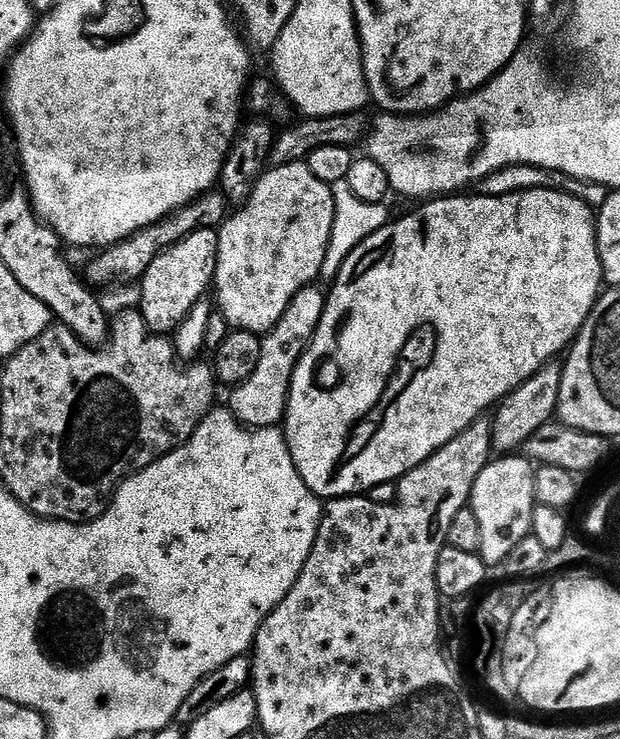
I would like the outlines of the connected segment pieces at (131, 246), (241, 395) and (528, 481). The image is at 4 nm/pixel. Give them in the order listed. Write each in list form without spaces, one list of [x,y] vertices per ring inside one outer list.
[[[216,190],[205,192],[198,199],[189,202],[186,207],[179,208],[166,218],[146,226],[141,232],[134,233],[127,240],[121,240],[120,243],[113,244],[99,254],[93,255],[96,257],[89,262],[88,269],[82,272],[83,279],[96,290],[108,288],[111,284],[133,283],[132,285],[135,285],[144,279],[146,270],[150,268],[150,262],[154,262],[154,258],[158,258],[158,254],[170,250],[170,246],[182,242],[182,238],[194,234],[194,230],[219,229],[229,212],[230,201],[227,196]]]
[[[320,286],[303,288],[294,294],[294,299],[290,301],[290,306],[286,306],[286,314],[269,332],[262,336],[262,358],[258,358],[258,366],[254,369],[254,374],[246,378],[246,382],[235,385],[231,389],[232,397],[226,401],[228,411],[234,414],[234,418],[245,428],[255,430],[257,428],[275,428],[283,421],[288,410],[288,395],[292,389],[292,375],[296,369],[298,361],[304,357],[304,351],[312,344],[312,339],[316,333],[316,328],[322,322],[322,314],[326,310],[328,292],[320,289]]]
[[[504,454],[493,459],[472,487],[470,506],[478,517],[482,546],[479,555],[489,566],[503,565],[506,554],[532,534],[532,515],[538,507],[537,469],[533,461],[520,454]]]

